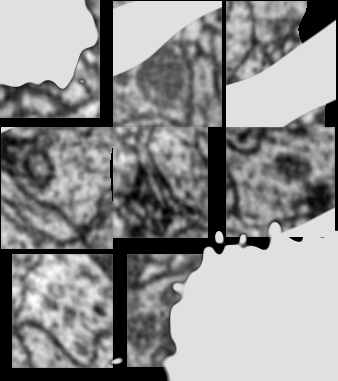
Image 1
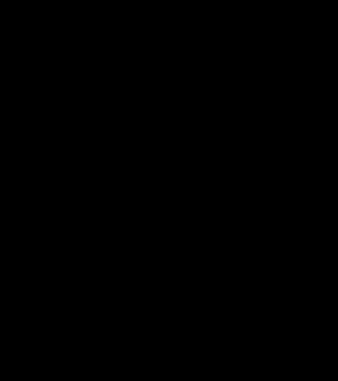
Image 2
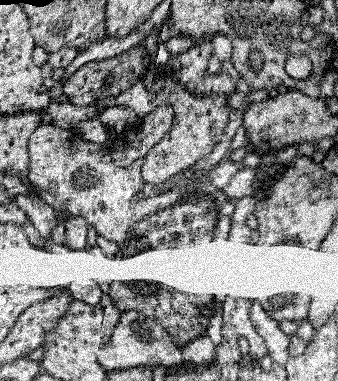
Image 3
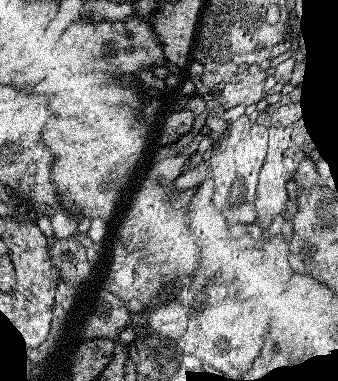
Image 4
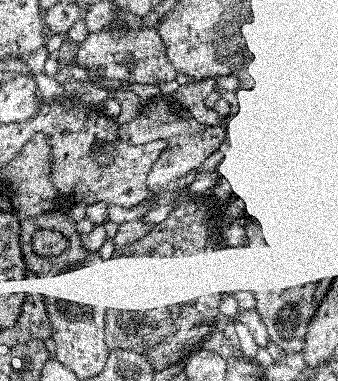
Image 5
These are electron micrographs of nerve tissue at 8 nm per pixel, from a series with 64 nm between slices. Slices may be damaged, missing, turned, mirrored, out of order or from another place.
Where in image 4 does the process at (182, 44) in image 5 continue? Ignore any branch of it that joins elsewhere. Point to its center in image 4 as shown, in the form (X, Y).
(217, 21)

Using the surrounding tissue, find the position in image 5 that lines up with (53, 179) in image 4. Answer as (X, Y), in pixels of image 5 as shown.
(40, 169)

